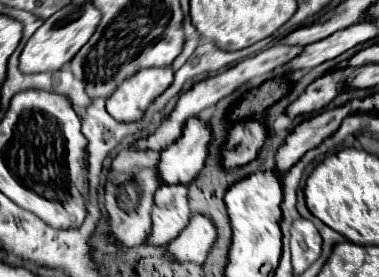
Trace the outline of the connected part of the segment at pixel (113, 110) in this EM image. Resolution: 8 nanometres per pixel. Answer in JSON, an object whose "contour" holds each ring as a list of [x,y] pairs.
{"contour":[[[143,68],[127,78],[105,102],[107,112],[119,122],[139,120],[153,98],[173,82],[173,68]]]}

